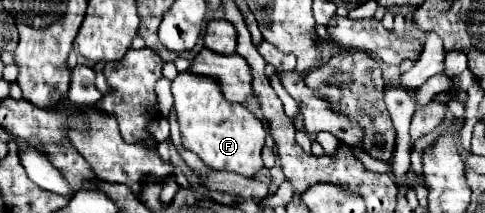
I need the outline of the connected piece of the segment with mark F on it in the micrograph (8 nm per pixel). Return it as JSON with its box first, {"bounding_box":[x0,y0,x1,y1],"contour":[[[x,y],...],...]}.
{"bounding_box":[172,69,266,177],"contour":[[[190,69],[178,73],[172,81],[174,107],[182,131],[182,143],[186,149],[198,153],[198,157],[214,171],[232,171],[244,177],[254,177],[262,167],[260,151],[264,147],[266,129],[264,123],[250,113],[244,105],[228,103],[220,91],[220,83],[208,75],[196,75]]]}

